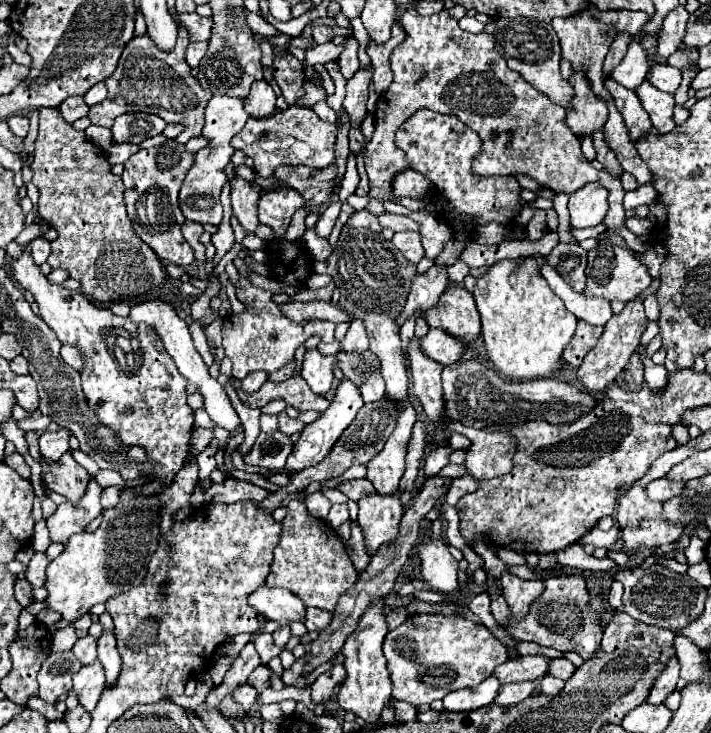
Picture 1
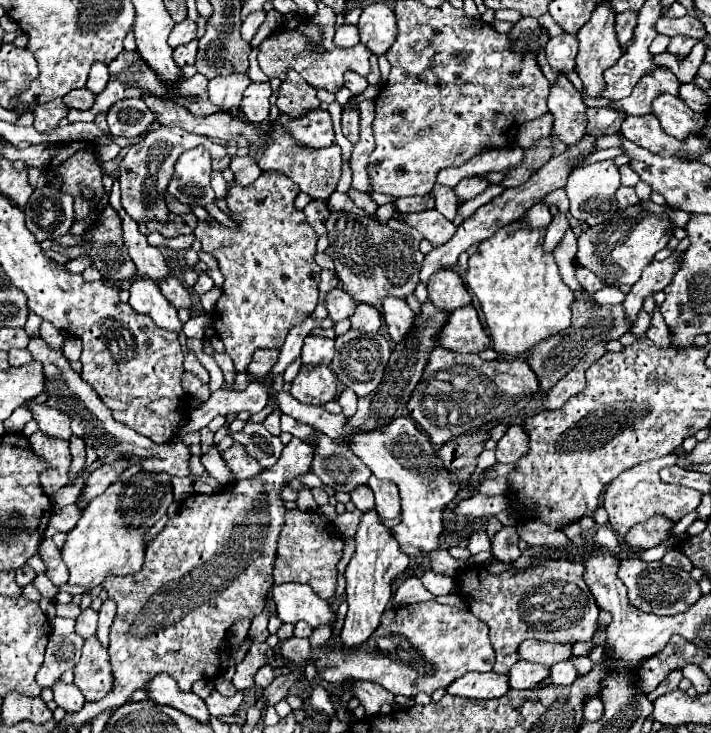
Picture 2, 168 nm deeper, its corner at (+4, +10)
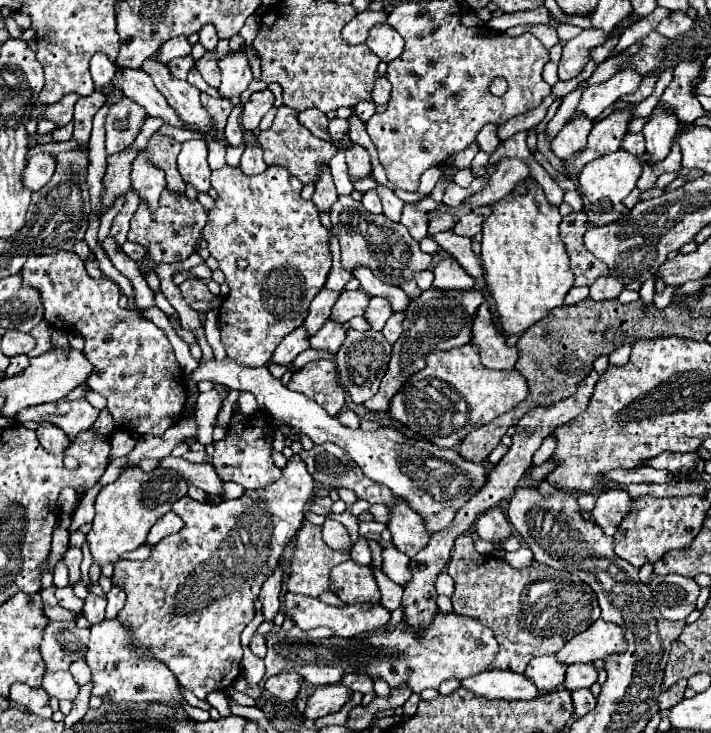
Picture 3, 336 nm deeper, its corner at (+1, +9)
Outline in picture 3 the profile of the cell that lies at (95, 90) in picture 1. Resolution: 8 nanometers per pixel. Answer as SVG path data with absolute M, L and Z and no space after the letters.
M97 53L91 59L91 77L93 77L95 89L103 91L103 87L111 83L113 75L115 75L115 63L111 63L105 53Z

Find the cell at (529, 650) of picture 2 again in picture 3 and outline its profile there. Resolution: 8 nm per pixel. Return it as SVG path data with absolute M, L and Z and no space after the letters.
M599 619L587 631L567 641L563 649L555 653L555 657L565 665L591 663L595 659L605 659L605 655L609 653L619 653L625 649L627 649L627 643L621 627Z

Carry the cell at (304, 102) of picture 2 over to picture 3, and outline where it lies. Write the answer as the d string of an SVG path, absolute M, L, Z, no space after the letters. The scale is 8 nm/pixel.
M307 109L307 111L299 111L297 113L297 119L301 125L305 125L315 137L321 137L321 139L329 139L329 133L327 133L327 115L321 113L321 111L315 111L315 109Z

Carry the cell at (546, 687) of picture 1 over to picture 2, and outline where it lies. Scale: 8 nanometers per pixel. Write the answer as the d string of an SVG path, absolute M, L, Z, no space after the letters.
M560 662L560 664L556 664L556 666L550 668L550 680L552 680L552 684L570 686L576 678L578 678L578 672L572 666L572 662Z

